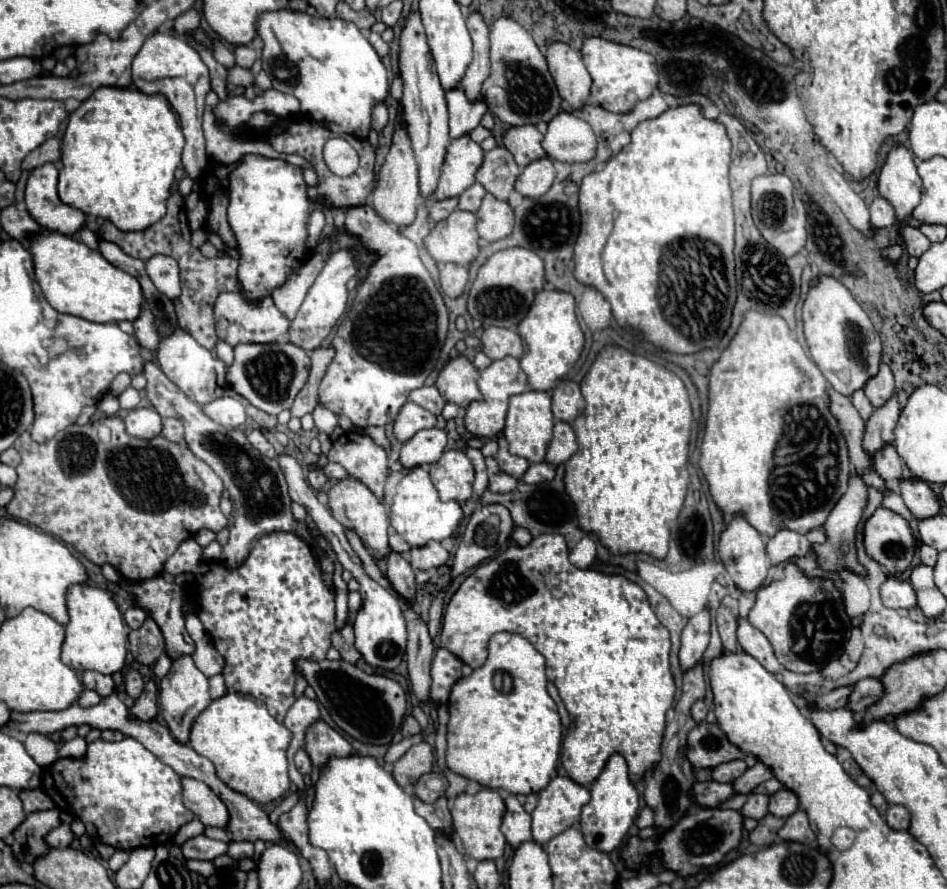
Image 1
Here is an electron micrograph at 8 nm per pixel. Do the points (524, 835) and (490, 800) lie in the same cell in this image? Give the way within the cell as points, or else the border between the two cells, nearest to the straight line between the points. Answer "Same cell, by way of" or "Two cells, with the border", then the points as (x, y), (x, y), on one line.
Two cells, with the border (504, 795), (506, 804), (506, 814), (504, 815), (502, 821), (501, 830), (504, 834), (505, 840), (507, 841), (508, 849)

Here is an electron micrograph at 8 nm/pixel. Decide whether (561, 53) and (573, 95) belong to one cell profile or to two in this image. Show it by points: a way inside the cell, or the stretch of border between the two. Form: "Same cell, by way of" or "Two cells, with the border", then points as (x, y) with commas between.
Same cell, by way of (571, 76), (577, 87)

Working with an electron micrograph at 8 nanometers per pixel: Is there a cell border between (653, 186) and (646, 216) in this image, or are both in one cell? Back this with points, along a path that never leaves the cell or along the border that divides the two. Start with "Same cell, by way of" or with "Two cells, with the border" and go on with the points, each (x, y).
Same cell, by way of (648, 201)

